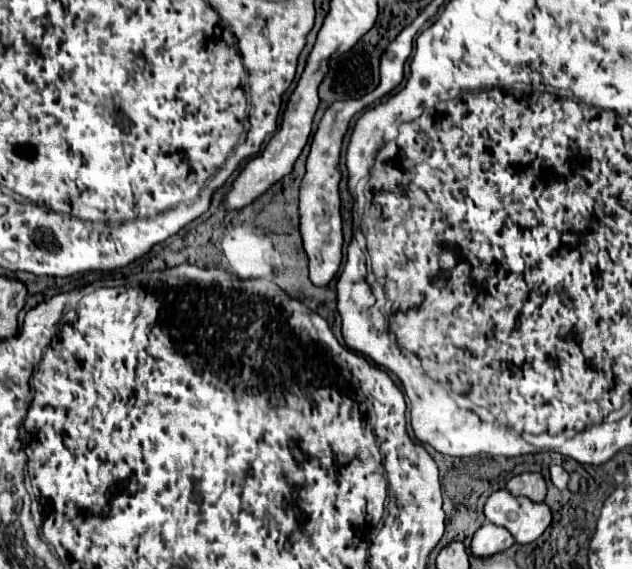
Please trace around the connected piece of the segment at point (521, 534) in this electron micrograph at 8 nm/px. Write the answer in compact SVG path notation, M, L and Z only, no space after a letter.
M506 489L496 491L484 505L486 521L506 527L516 543L532 543L552 523L552 511L546 503L534 503L524 497L508 495Z

